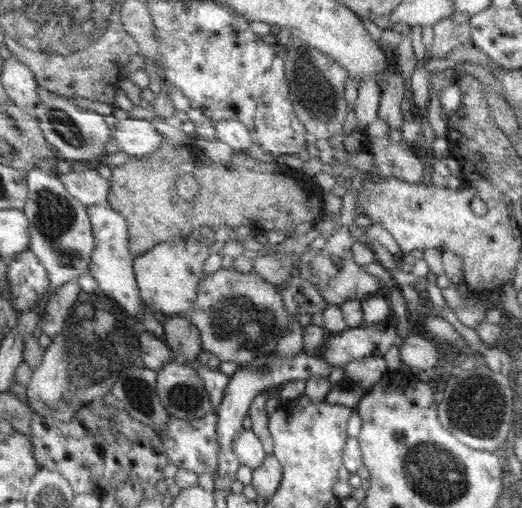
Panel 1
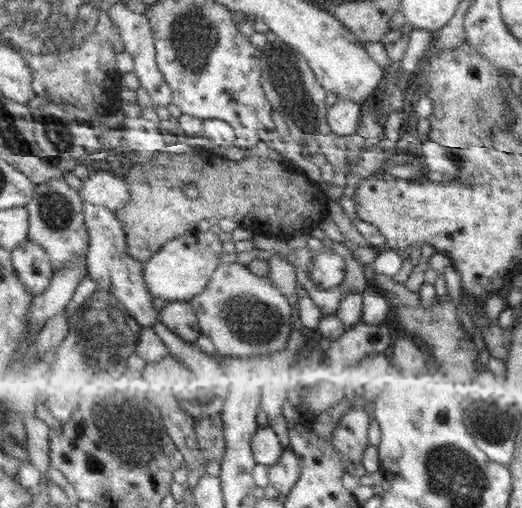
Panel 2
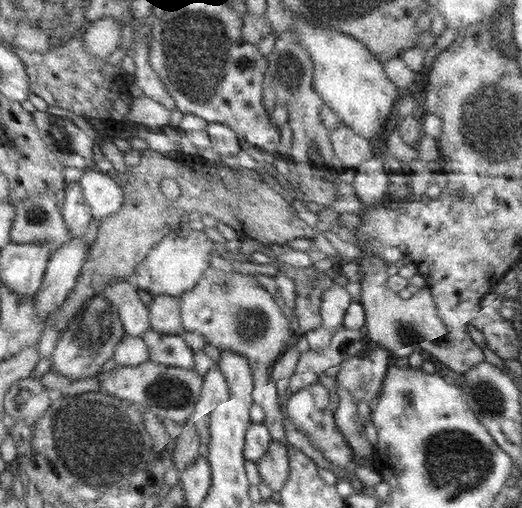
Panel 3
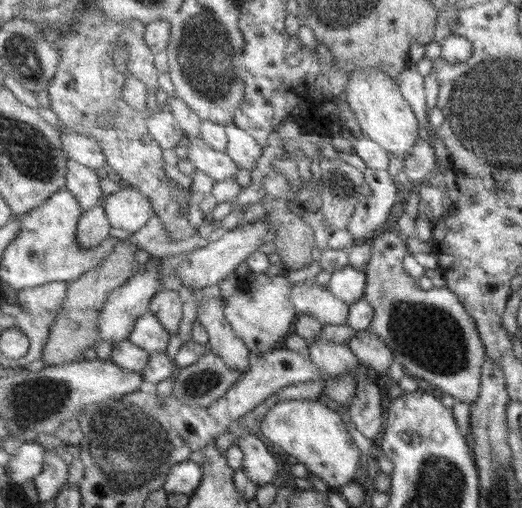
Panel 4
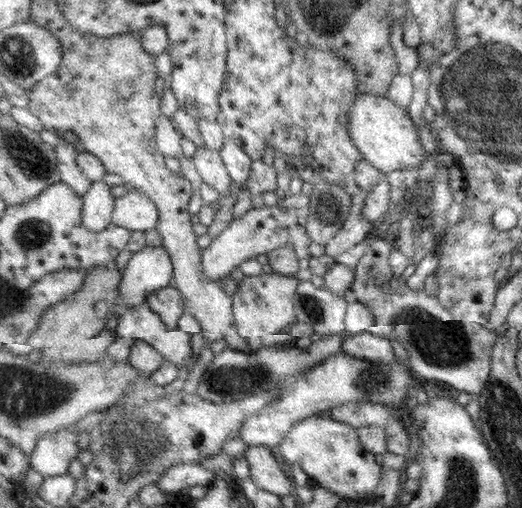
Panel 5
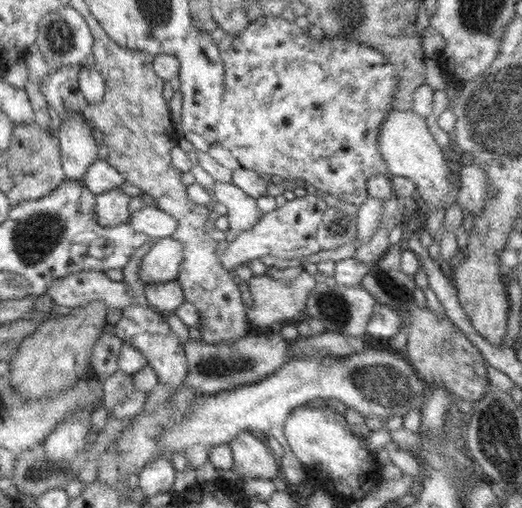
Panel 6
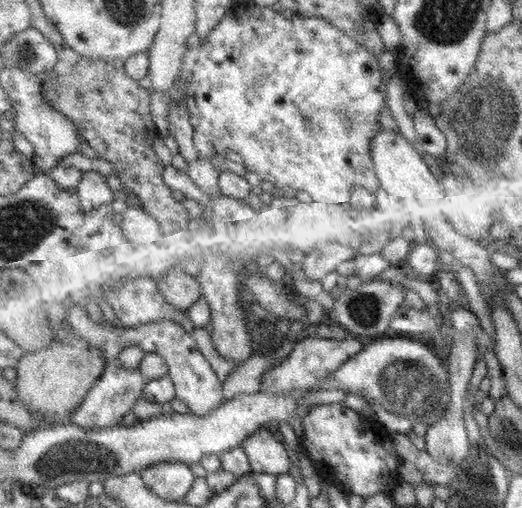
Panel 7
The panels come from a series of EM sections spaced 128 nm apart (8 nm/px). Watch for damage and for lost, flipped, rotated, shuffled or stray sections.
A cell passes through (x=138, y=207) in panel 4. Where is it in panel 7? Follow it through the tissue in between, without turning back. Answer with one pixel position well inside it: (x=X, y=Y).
(x=138, y=226)

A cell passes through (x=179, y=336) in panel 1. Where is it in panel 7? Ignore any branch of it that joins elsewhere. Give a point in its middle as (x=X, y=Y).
(x=184, y=292)

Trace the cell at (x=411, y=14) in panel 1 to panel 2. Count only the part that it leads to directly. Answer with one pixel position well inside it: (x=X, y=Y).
(x=430, y=5)

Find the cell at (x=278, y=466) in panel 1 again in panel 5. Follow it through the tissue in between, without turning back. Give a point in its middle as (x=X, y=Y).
(x=267, y=473)

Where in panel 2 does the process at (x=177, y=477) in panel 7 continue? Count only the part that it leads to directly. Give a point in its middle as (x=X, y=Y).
(x=209, y=506)

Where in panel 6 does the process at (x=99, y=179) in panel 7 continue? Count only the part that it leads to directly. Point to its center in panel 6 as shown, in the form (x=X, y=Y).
(x=113, y=207)

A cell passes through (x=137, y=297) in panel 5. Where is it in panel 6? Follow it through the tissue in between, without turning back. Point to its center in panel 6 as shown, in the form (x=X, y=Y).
(x=162, y=263)

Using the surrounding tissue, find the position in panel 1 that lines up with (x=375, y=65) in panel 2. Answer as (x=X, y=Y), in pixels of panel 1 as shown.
(x=390, y=62)

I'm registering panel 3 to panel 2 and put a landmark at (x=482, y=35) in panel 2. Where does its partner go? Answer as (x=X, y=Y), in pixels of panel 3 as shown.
(x=499, y=45)

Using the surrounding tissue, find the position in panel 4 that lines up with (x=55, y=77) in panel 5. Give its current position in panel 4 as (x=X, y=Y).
(x=65, y=73)

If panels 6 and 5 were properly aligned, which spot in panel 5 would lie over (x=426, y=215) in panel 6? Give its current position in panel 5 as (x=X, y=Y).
(x=420, y=219)

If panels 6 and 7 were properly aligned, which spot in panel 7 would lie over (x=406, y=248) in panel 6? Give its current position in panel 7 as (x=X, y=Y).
(x=427, y=246)

